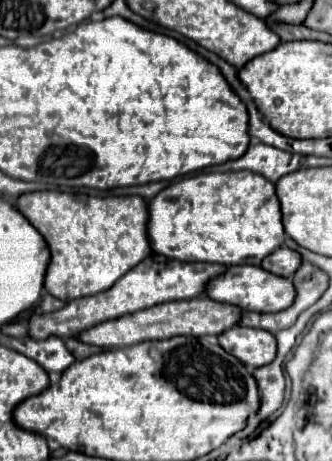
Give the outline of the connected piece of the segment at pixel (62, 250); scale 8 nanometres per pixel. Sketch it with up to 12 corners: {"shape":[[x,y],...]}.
{"shape":[[35,191],[45,290],[111,288],[151,254],[141,196]]}

